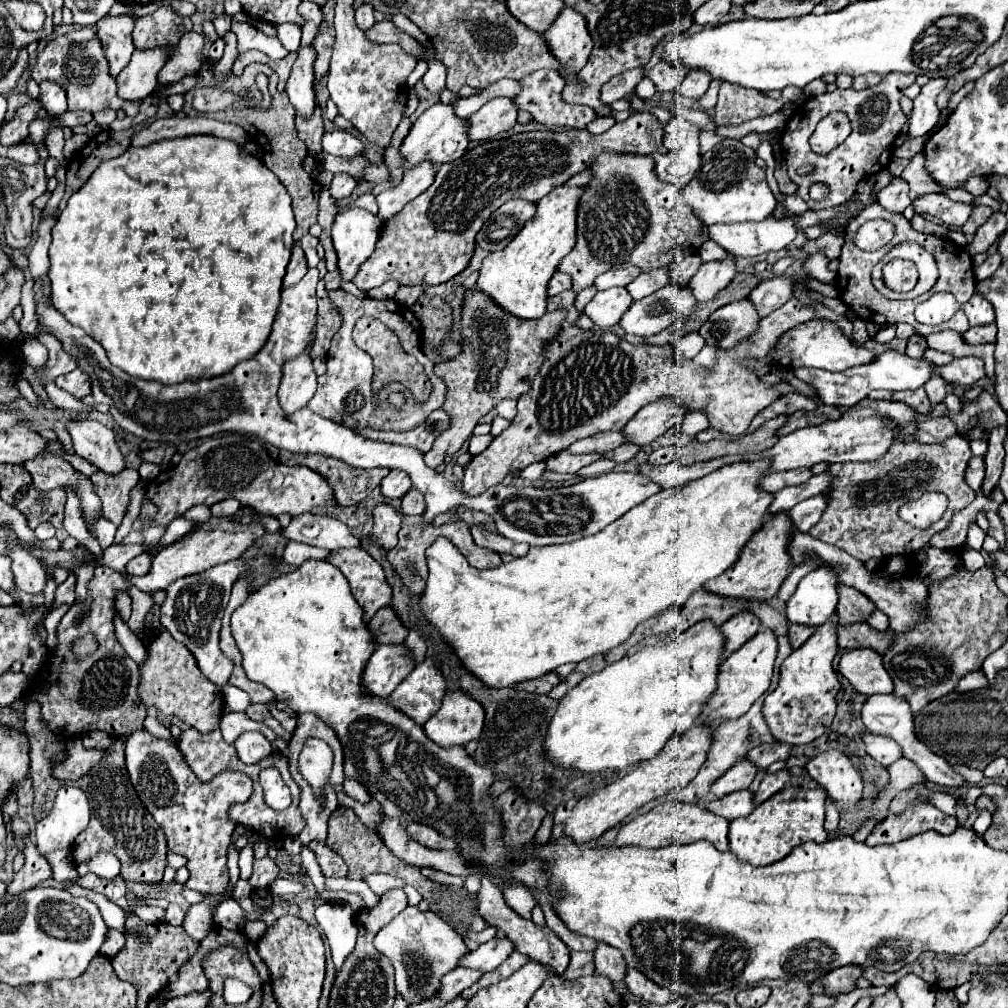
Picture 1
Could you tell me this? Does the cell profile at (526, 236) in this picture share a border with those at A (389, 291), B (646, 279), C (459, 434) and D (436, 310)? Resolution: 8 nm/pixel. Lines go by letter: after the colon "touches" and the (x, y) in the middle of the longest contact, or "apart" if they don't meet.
A: apart
B: apart
C: touches (505, 309)
D: apart

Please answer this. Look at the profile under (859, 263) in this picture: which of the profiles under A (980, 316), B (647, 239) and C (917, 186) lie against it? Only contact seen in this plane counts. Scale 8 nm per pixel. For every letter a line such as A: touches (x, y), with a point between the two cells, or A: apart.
A: touches (966, 317)
B: apart
C: apart

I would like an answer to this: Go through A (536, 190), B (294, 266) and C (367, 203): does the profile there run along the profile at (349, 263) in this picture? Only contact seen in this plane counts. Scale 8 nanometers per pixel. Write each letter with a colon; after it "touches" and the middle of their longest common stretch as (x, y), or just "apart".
A: touches (371, 253)
B: apart
C: touches (362, 209)

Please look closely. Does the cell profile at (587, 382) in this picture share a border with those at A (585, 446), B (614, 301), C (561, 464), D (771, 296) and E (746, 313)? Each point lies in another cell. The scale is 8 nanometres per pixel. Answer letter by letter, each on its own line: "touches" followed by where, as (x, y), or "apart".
A: touches (594, 434)
B: touches (601, 329)
C: touches (556, 453)
D: touches (776, 309)
E: touches (741, 340)

